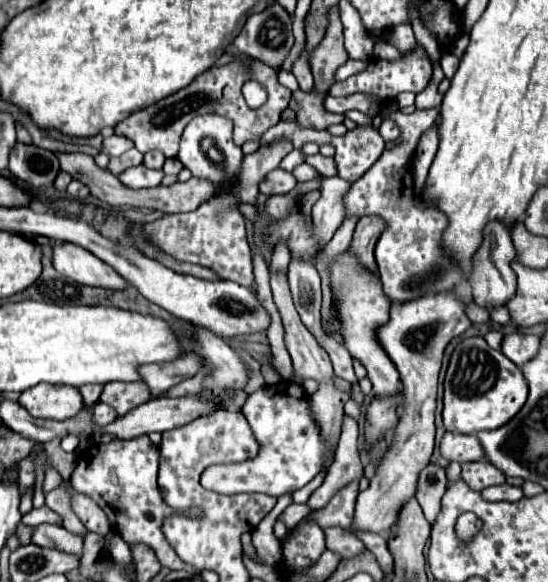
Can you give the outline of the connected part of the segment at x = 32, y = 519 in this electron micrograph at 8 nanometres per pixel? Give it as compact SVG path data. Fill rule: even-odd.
M41 507L41 509L29 511L23 517L23 521L27 525L37 525L37 523L57 523L57 525L61 525L63 523L63 517L59 513L55 513L55 511L51 511L49 507Z

